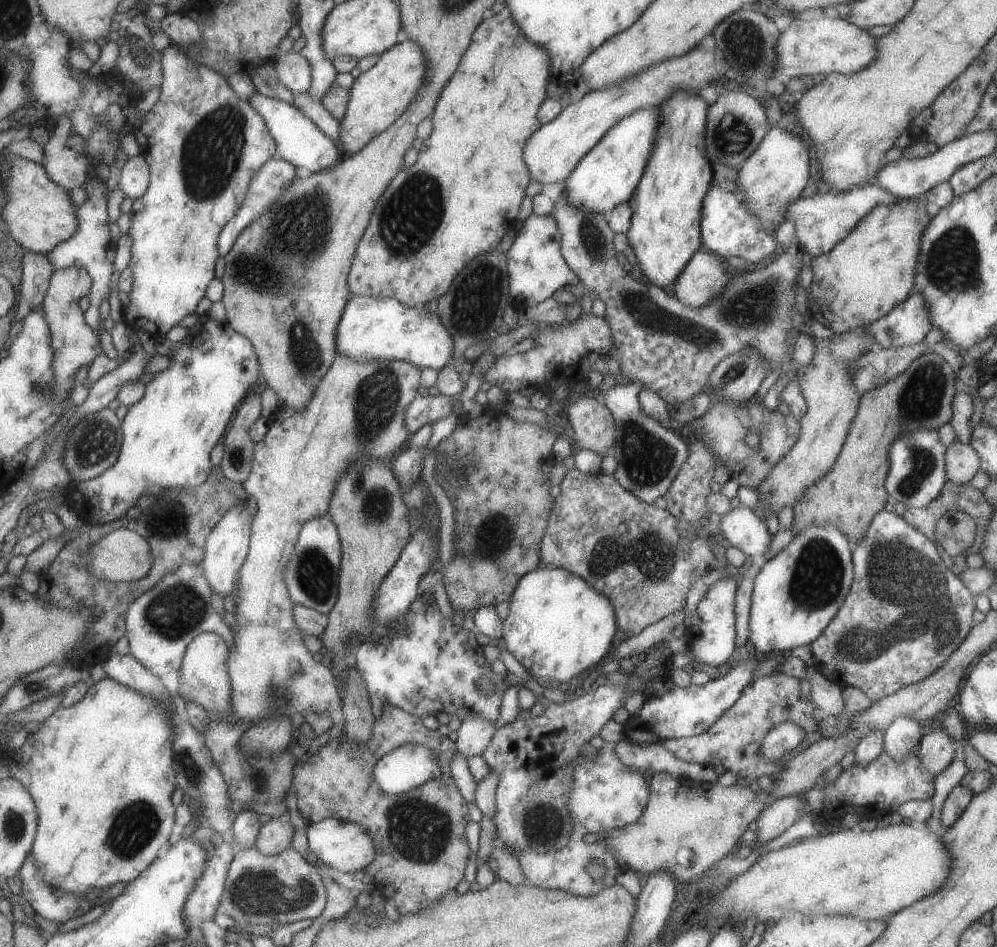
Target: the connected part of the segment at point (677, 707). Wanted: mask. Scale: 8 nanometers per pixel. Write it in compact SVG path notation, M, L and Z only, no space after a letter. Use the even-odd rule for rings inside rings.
M753 652L748 660L738 662L724 676L704 686L693 684L686 688L675 686L670 692L662 694L662 697L647 696L640 712L630 715L625 725L628 729L625 738L640 746L646 743L660 743L667 739L697 736L708 730L726 710L736 704L746 686L752 684L754 670L758 668L758 661L761 658Z

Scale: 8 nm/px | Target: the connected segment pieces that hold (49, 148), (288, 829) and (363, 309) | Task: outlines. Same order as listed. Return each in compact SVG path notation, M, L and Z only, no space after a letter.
M58 116L54 126L50 126L50 140L44 147L43 168L55 184L62 186L68 193L86 186L93 168L92 162L73 148L67 147L72 130L70 116Z
M288 815L280 818L270 818L266 824L259 829L255 847L264 854L271 857L280 854L291 847L295 828L288 819Z
M351 295L341 322L336 328L336 348L339 354L346 354L356 362L368 360L400 360L414 364L420 370L425 367L440 371L449 364L453 364L454 338L450 330L442 324L440 316L432 316L428 309L420 306L406 306L396 298L374 298L374 296Z

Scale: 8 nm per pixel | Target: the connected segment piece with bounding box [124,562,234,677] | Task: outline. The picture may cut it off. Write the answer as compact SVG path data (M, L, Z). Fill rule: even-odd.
M184 562L174 572L166 574L154 588L130 604L124 620L131 655L154 676L179 671L190 642L204 632L218 634L228 648L234 650L232 628L224 623L212 606L212 590L201 563Z

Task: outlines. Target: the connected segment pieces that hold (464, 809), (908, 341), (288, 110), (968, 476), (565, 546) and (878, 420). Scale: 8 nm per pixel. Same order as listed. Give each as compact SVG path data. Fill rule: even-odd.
M384 704L379 718L375 718L368 742L354 744L343 732L336 738L330 738L306 762L298 762L293 769L293 788L298 798L298 811L309 822L321 822L325 819L358 824L372 838L376 857L373 864L366 868L366 873L374 878L374 885L386 900L394 902L400 915L424 912L440 902L447 893L453 892L464 880L465 870L472 852L466 837L466 826L471 820L466 800L459 792L451 774L450 762L456 754L455 742L436 730L429 730L422 723L422 717L406 714L396 706ZM406 744L422 744L430 748L440 764L442 776L424 786L398 796L388 796L380 790L375 776L374 766L378 760Z
M912 292L911 296L898 304L890 314L872 322L866 332L876 340L879 348L914 346L925 340L932 330L930 310L924 296Z
M257 91L248 98L248 102L265 119L278 148L277 156L290 162L295 168L300 168L304 173L314 174L314 172L328 170L343 158L340 145L332 142L310 118L306 117L306 114L302 114L302 110L295 108L292 104L278 98L268 98Z
M954 442L947 447L945 474L955 485L967 485L980 469L980 456L971 445Z
M574 468L566 472L561 489L548 516L546 532L542 534L541 561L545 566L562 568L584 578L594 590L610 598L616 610L616 624L624 637L637 636L664 617L682 611L694 578L718 569L718 560L711 551L711 537L697 537L690 544L682 544L683 535L679 535L682 524L667 509L638 500L613 475L583 473Z
M926 353L912 360L908 364L908 368L899 376L892 378L890 382L866 392L860 399L859 410L852 422L844 447L838 459L834 462L834 466L830 468L830 472L822 480L814 482L812 486L806 486L806 492L794 504L794 522L791 527L794 535L810 526L814 526L814 524L822 525L826 522L826 524L838 526L842 530L842 534L846 534L846 538L850 540L850 545L855 546L856 542L866 534L872 518L883 510L887 501L891 501L884 484L890 470L890 444L900 434L906 434L906 432L910 434L918 428L920 430L922 428L938 430L950 423L956 392L955 379L955 371L944 358L940 358L938 354Z

